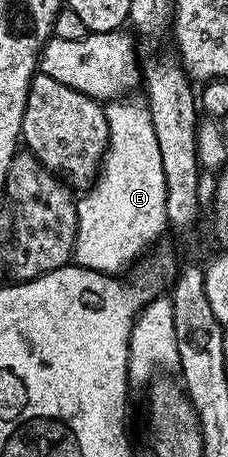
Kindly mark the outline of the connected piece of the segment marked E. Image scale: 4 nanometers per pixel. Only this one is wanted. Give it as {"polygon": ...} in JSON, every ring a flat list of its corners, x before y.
{"polygon":[[123,98,105,105,110,127,106,155,102,157,97,180,76,200,78,229,72,260,81,268,111,274,125,273,139,257,155,247,153,244,168,228,160,142,156,140,156,130,152,130,150,109,141,99,134,99]]}

